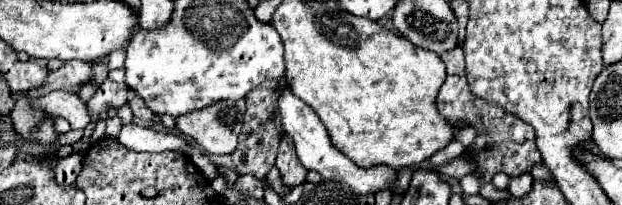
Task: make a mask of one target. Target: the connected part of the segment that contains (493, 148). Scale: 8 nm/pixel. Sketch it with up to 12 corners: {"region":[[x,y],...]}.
{"region":[[463,49],[445,51],[437,111],[477,131],[461,157],[481,185],[543,165],[529,123],[471,97]]}

